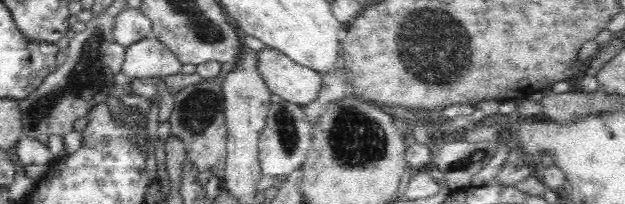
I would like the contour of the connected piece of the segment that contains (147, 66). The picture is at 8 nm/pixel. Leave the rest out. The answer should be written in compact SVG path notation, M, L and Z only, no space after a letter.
M153 33L126 47L125 60L121 74L114 76L114 92L128 102L124 93L125 84L133 78L155 79L162 76L173 76L181 72L183 63Z

